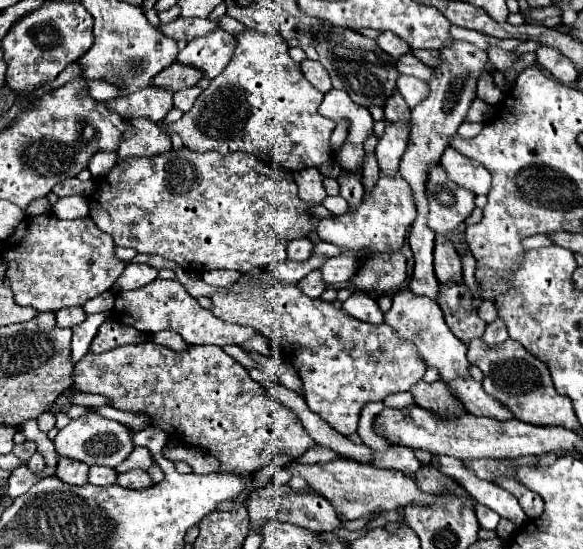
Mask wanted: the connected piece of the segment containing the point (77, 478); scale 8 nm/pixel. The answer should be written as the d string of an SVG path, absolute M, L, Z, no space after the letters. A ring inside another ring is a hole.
M61 457L59 459L57 477L63 483L69 483L69 485L85 485L85 483L89 483L87 481L87 475L89 475L89 467L85 463L73 461L73 459L67 459L67 457Z

